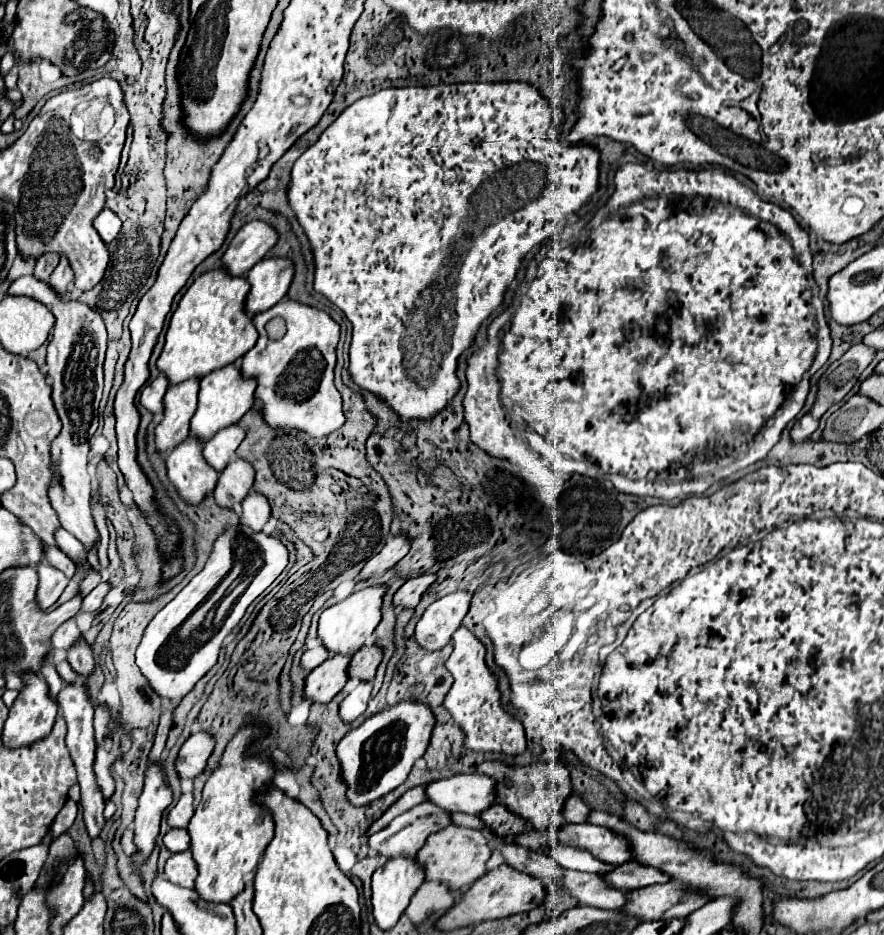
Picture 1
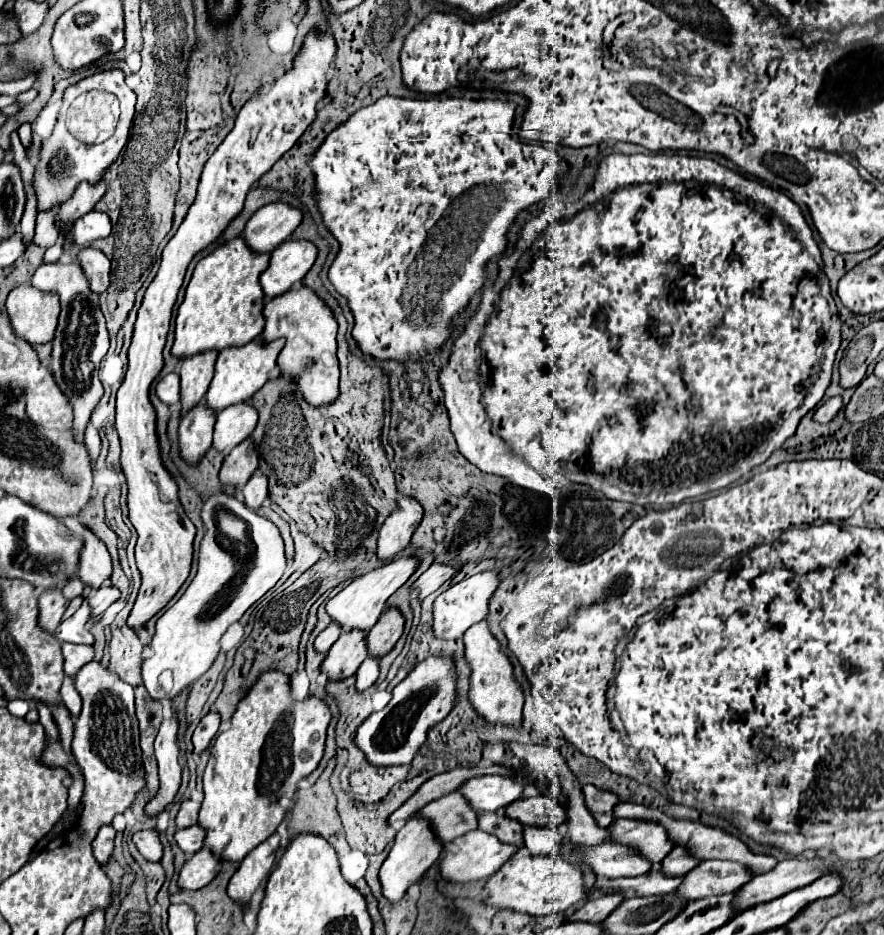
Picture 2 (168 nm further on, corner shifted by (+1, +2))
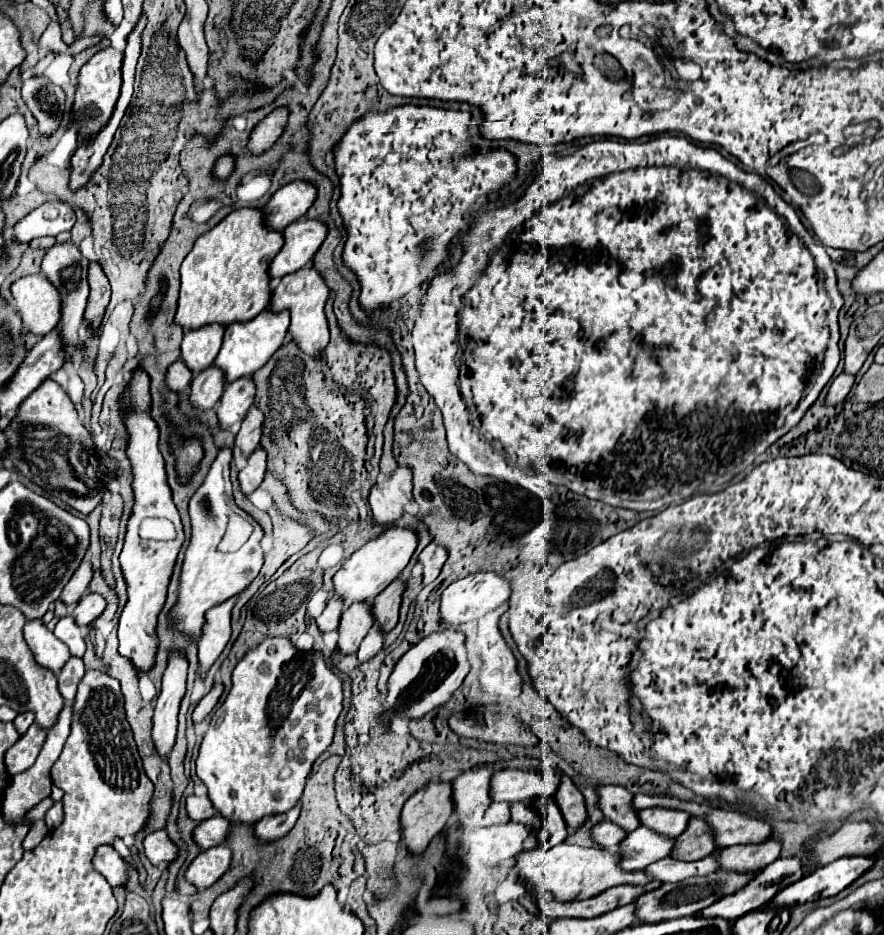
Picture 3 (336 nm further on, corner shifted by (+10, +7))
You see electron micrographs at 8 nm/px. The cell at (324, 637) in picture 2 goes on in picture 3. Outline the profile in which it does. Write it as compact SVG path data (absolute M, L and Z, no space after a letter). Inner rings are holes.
M332 596L324 608L324 612L316 618L316 624L320 628L322 634L326 632L332 632L338 628L338 622L340 622L340 614L342 614L342 600Z

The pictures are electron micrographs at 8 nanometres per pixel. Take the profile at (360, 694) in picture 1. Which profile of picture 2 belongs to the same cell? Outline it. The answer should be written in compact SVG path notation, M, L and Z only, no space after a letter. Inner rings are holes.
M369 655L361 663L361 667L357 669L355 675L357 675L357 689L359 691L365 691L367 687L371 687L377 681L377 677L379 677L379 657Z

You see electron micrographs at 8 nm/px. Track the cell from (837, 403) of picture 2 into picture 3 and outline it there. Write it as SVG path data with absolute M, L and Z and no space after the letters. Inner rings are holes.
M840 374L840 376L832 382L832 386L828 388L828 394L826 394L826 400L824 400L826 406L836 406L836 404L840 404L840 402L848 396L852 384L854 384L854 376L850 376L850 374Z

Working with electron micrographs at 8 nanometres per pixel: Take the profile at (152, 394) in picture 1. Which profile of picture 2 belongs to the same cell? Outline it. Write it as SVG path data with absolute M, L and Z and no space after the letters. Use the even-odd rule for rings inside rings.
M169 373L157 383L157 397L167 405L179 403L179 391L181 391L181 387L179 387L179 375L177 373Z

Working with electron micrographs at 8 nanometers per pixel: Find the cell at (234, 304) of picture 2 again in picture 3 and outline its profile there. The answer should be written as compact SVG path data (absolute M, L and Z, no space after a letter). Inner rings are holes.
M240 208L228 214L210 232L202 234L184 258L174 322L184 330L198 330L210 324L230 326L234 322L250 322L256 318L270 302L266 266L282 248L282 242L282 232L264 226L262 210Z

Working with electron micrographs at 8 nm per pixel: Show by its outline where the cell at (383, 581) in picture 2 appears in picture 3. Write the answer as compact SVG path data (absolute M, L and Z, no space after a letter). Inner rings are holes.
M388 528L382 536L370 540L358 552L354 552L334 574L334 594L344 602L344 608L348 608L352 602L370 602L370 598L376 598L388 584L398 578L398 574L410 562L416 546L418 538L410 528Z

